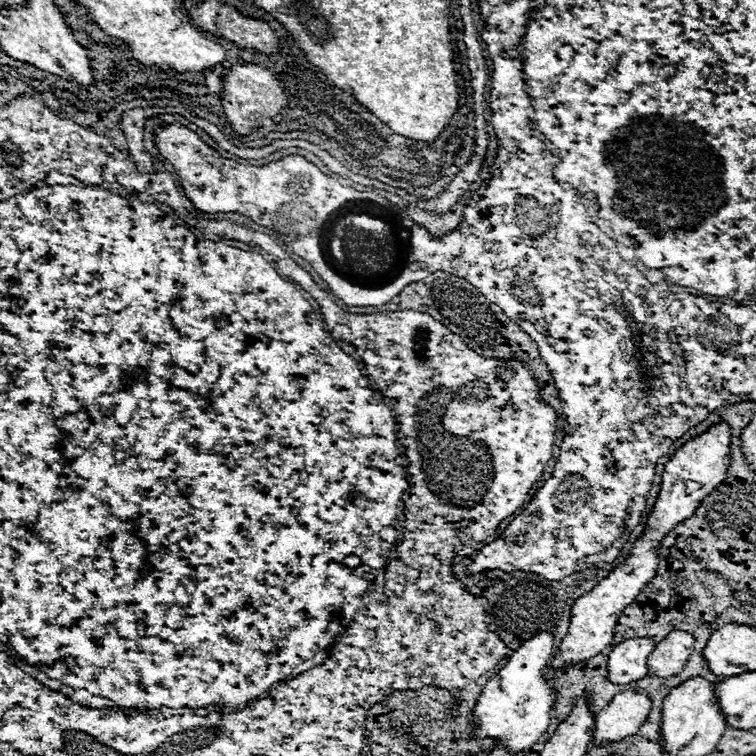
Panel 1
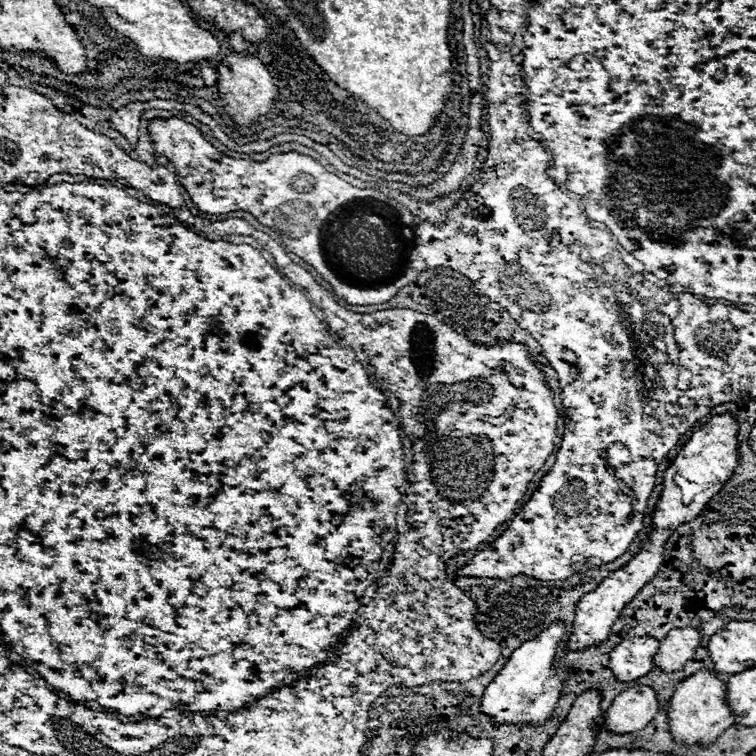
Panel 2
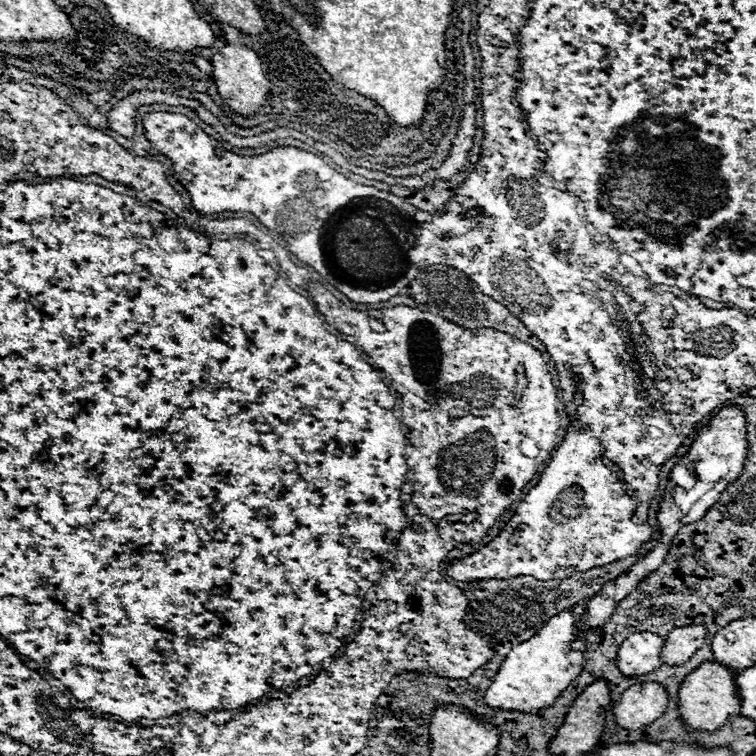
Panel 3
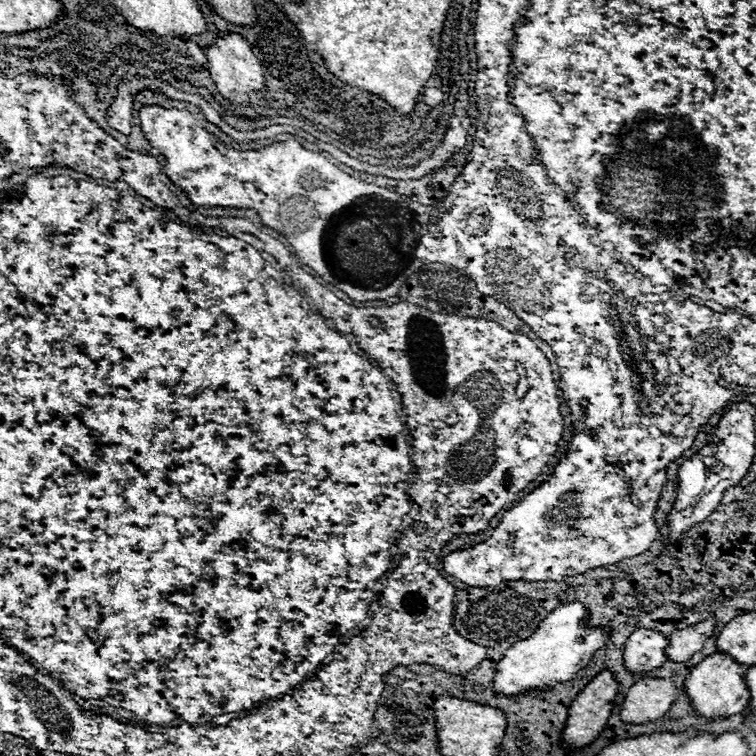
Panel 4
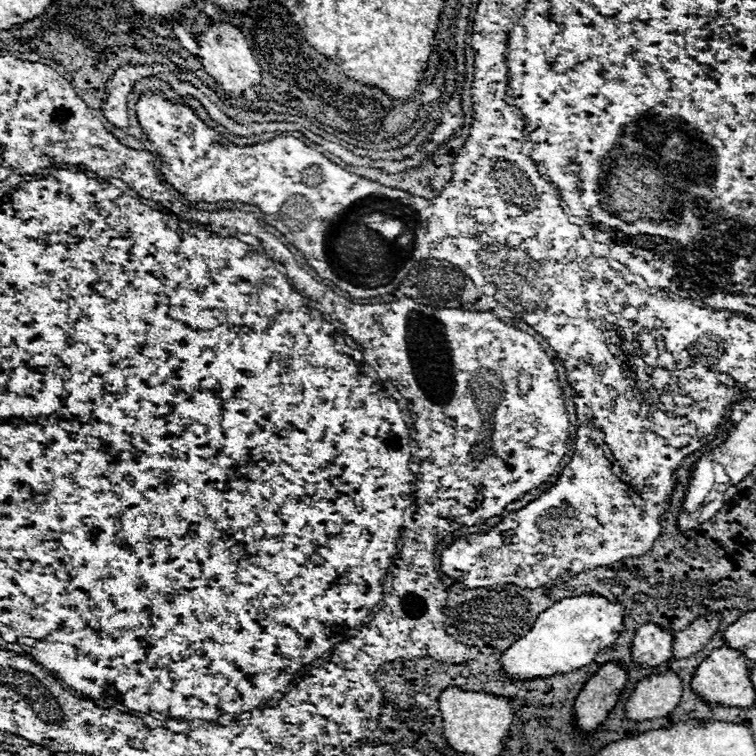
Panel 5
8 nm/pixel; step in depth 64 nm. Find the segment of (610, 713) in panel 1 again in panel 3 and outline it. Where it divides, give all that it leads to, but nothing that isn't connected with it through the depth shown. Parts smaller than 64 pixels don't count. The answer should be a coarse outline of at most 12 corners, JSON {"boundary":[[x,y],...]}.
{"boundary":[[658,682],[630,686],[614,706],[616,722],[636,730],[658,720],[668,692]]}

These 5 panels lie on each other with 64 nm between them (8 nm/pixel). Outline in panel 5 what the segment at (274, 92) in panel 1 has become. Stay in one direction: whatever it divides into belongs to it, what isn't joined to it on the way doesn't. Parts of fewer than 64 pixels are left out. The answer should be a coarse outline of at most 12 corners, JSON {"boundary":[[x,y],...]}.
{"boundary":[[212,22],[196,38],[204,70],[242,94],[262,74],[244,34]]}

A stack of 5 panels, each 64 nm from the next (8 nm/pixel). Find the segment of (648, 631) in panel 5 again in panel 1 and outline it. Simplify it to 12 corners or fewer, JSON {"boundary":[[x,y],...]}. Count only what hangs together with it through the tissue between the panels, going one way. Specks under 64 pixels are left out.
{"boundary":[[630,638],[608,654],[608,676],[630,684],[648,674],[656,648],[650,638]]}

